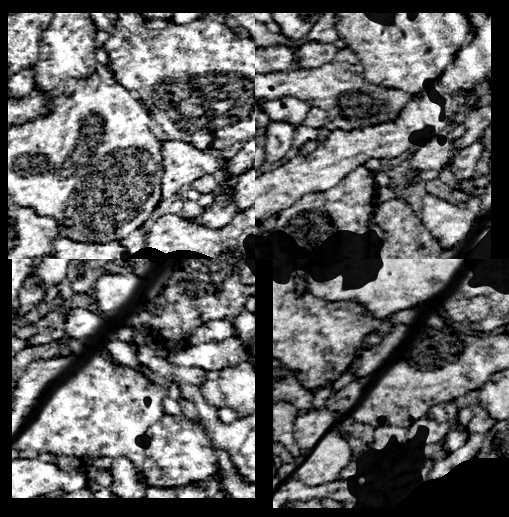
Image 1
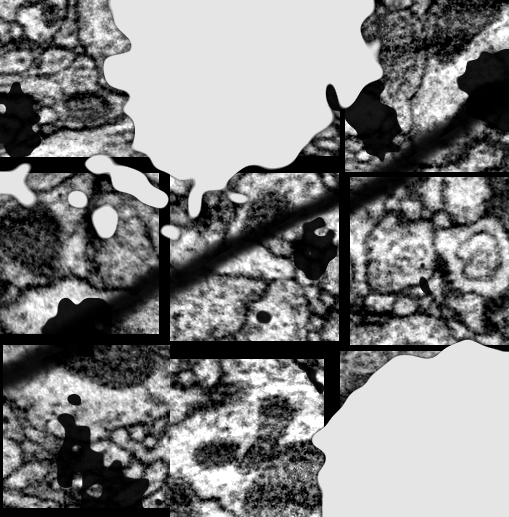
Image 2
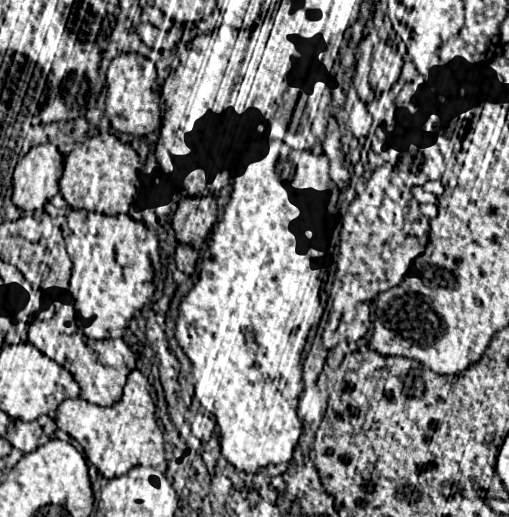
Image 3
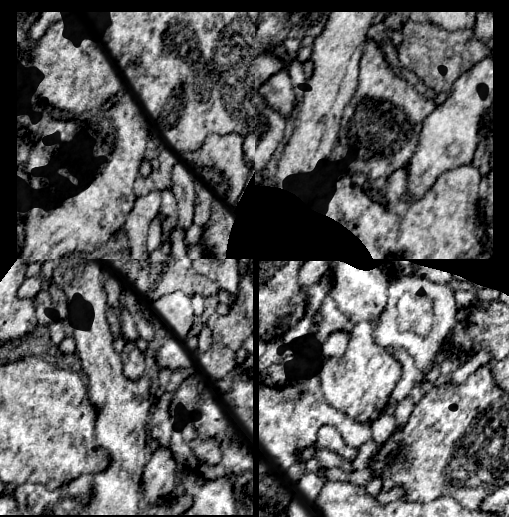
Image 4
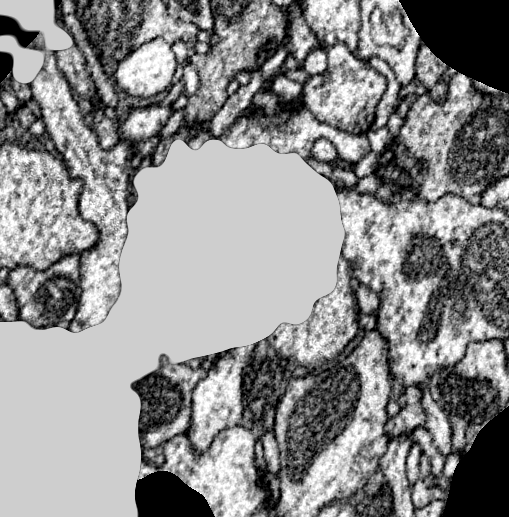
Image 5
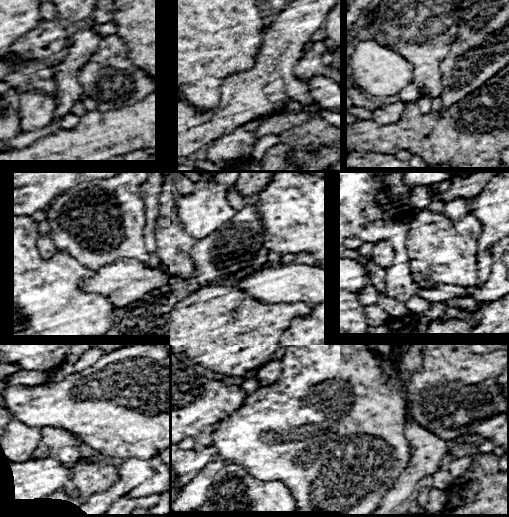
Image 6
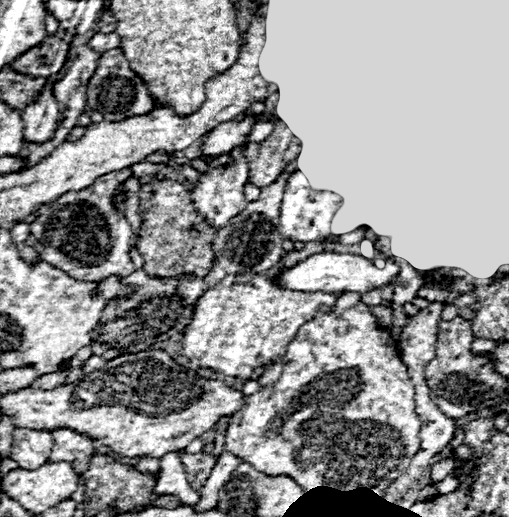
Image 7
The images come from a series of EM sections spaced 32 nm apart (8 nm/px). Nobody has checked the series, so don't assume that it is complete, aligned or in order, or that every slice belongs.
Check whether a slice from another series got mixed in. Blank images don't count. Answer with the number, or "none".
3

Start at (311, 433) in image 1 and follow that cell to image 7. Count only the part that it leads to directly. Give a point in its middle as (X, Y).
(31, 448)

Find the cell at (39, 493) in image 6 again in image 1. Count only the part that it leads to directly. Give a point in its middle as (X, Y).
(321, 461)

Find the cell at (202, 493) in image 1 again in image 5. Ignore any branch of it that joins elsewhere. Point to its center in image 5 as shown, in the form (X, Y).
(394, 122)

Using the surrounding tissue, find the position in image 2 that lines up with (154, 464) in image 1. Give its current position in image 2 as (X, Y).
(375, 269)

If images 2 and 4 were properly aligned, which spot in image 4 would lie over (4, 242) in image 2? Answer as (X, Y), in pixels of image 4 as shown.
(367, 155)

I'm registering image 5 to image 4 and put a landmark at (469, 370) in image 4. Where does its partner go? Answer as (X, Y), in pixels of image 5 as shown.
(449, 75)

